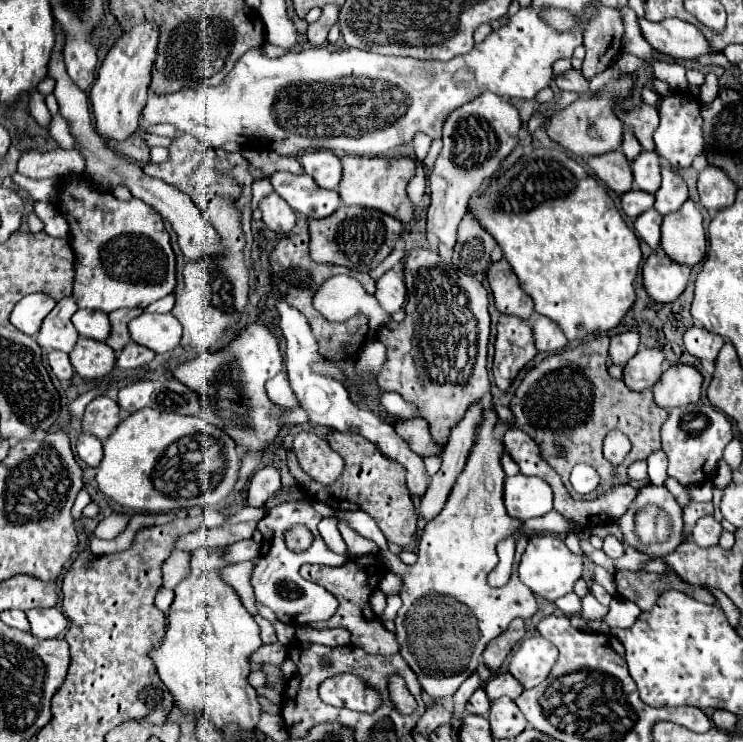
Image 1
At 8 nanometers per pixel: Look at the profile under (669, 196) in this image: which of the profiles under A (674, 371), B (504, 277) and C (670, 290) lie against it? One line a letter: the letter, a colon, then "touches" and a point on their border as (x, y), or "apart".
A: apart
B: apart
C: apart

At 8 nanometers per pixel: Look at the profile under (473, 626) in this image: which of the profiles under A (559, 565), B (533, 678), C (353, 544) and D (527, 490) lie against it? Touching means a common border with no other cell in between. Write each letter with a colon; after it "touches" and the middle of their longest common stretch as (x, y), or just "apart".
A: touches (518, 574)
B: apart
C: touches (361, 534)
D: touches (505, 505)

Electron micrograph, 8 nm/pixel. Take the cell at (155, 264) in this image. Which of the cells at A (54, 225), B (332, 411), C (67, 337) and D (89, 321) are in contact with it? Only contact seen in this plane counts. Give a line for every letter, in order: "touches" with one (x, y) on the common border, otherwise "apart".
A: touches (65, 218)
B: apart
C: touches (75, 301)
D: touches (94, 309)

